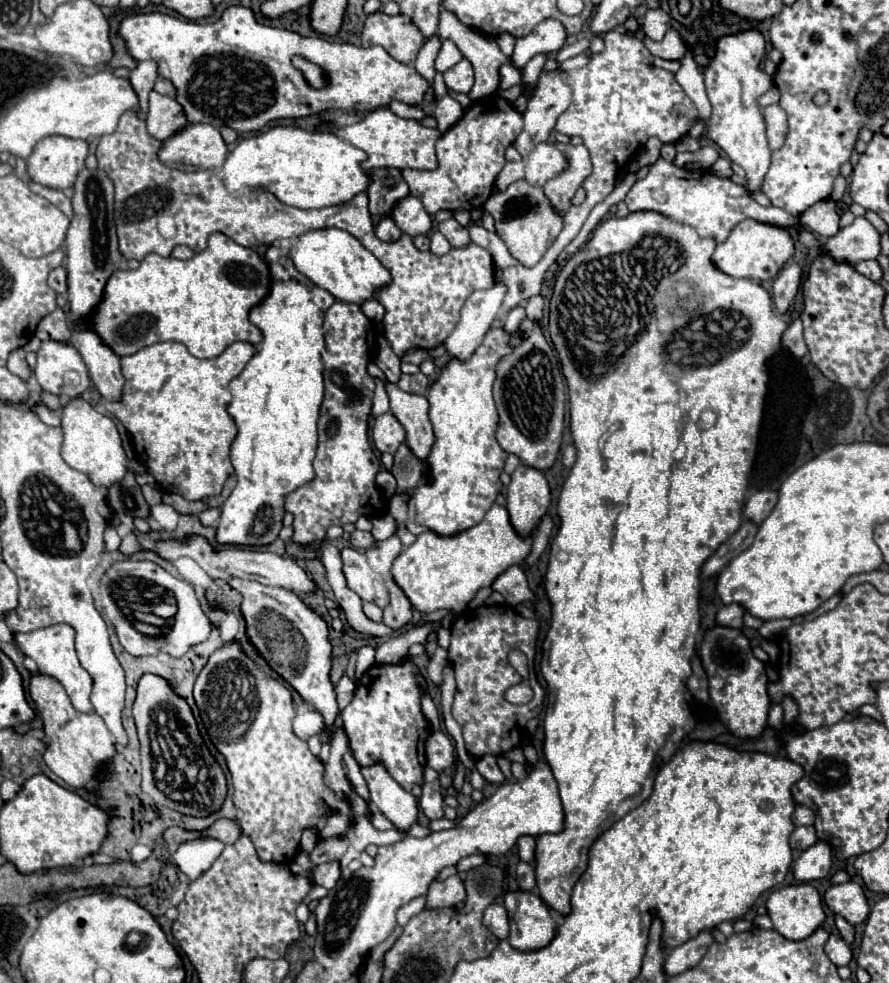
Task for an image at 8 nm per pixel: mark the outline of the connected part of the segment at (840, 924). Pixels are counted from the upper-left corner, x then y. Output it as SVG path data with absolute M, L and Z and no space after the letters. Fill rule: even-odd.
M834 915L834 923L836 923L842 939L844 939L846 943L852 943L852 939L854 939L854 927L852 927L844 917L840 917L840 915Z

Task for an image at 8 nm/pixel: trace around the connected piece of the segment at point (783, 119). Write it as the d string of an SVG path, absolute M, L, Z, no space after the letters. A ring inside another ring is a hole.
M768 105L764 109L764 121L768 129L768 145L772 151L780 149L788 135L788 117L780 105Z

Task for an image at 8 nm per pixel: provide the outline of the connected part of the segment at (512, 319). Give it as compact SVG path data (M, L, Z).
M518 305L518 307L514 307L508 315L506 315L506 321L504 321L504 327L506 327L506 331L514 331L514 329L518 329L518 325L520 325L520 321L526 317L526 311L524 311L524 307L522 305Z

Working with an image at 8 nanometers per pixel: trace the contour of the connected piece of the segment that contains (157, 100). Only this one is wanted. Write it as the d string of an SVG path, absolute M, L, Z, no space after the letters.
M152 91L146 125L152 137L166 141L174 133L184 129L188 125L188 119L184 117L184 109L180 109L180 103L176 99Z

